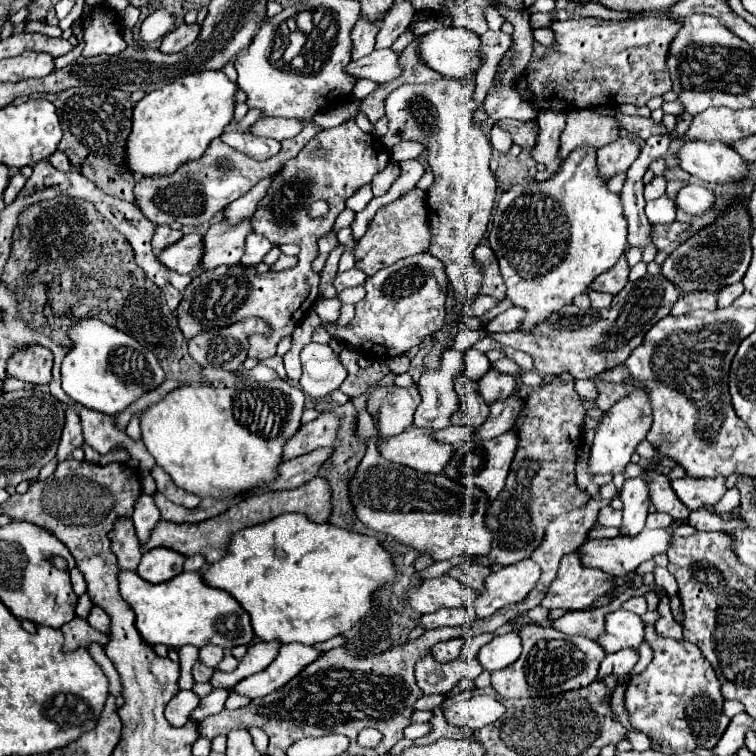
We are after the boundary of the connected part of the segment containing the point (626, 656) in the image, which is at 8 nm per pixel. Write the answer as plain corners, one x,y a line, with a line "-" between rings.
626,648
616,654
608,654
602,660
598,678
602,680
606,674
620,674
620,678
624,678
630,674
630,670
634,668
636,662
638,662
638,650
632,650
632,648

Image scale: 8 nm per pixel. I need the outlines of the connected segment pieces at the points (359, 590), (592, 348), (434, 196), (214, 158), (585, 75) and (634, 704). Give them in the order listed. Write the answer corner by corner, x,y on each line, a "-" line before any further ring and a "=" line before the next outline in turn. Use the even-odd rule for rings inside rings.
282,514
258,526
242,528
230,536
226,556
202,572
202,580
218,590
228,592
250,614
256,638
316,644
346,632
370,610
370,594
394,580
390,554
374,536
364,536
332,524
314,524
306,516
=
646,274
642,280
626,284
624,290
614,296
608,308
580,310
578,306
568,304
566,308
560,308
552,318
538,322
534,328
518,328
512,332
496,332
486,336
532,356
534,368
540,376
558,376
562,372
568,372
574,378
592,380
602,370
624,362
630,356
630,352
642,342
646,332
658,320
670,314
670,308
676,300
678,288
674,288
670,280
662,278
662,274
=
442,76
432,84
404,84
398,86
386,98
386,116
390,118
388,132
382,136
382,142
392,148
402,140
416,140
426,146
426,164
434,174
434,184
426,190
426,210
428,210
428,226
430,226
430,254
436,256
444,266
448,280
454,286
456,298
474,298
478,292
480,268
474,264
474,248
480,244
486,234
490,212
494,208
496,198
496,180
490,170
492,146
482,132
482,128
474,120
474,112
478,110
478,102
474,100
474,78
450,78
=
306,124
298,136
282,140
280,152
264,162
254,160
254,158
222,144
220,140
212,140
210,148
198,160
192,160
190,164
184,164
184,168
178,168
178,172
174,172
174,176
140,178
134,188
134,196
136,196
134,204
154,224
158,224
158,222
162,222
162,224
180,222
184,226
206,224
226,204
244,196
262,178
272,176
272,172
276,172
286,160
294,158
294,154
298,154
302,150
302,146
306,146
306,142
314,136
314,132
318,132
318,126
-
158,214
162,214
162,216
158,216
=
642,16
632,20
600,20
600,18
570,18
552,22
550,30
554,32
554,44
542,46
534,42
534,54
526,64
526,70
516,78
516,90
522,100
530,102
538,110
582,110
598,108
608,104
634,104
644,106
650,98
662,96
672,90
670,72
666,72
666,48
674,32
678,32
678,22
670,18
=
652,626
646,628
646,640
654,650
654,660
648,664
648,668
640,674
634,674
630,680
630,686
626,690
626,710
630,712
630,722
634,730
646,732
652,736
652,748
666,754
682,754
692,752
696,748
714,748
718,740
722,738
722,732
726,730
730,718
722,712
722,692
720,682
710,666
710,662
704,658
704,654
686,640
672,640
662,638
654,632

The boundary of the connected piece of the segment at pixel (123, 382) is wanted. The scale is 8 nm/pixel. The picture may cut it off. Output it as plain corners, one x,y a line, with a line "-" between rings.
78,318
78,322
68,328
68,336
72,346
62,360
62,390
86,408
114,416
144,392
164,382
160,362
146,346
98,318

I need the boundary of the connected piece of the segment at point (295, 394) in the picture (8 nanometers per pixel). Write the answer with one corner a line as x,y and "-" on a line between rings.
286,380
276,382
250,382
244,386
216,388
216,386
178,386
168,392
160,402
148,406
140,416
142,442
154,456
156,464
170,474
176,486
196,496
226,498
236,494
248,494
262,484
268,484
276,476
276,468
282,462
282,444
300,428
300,416
304,410
304,394
290,386

